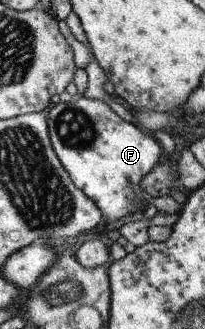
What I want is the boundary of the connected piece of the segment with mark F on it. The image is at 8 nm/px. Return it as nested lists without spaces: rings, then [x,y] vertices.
[[[82,94],[70,103],[59,102],[51,105],[45,114],[53,150],[69,173],[74,185],[98,206],[102,217],[115,221],[124,215],[144,210],[144,205],[149,199],[142,191],[141,181],[160,161],[160,155],[162,155],[160,144],[154,137],[120,118],[103,100],[93,100]]]

